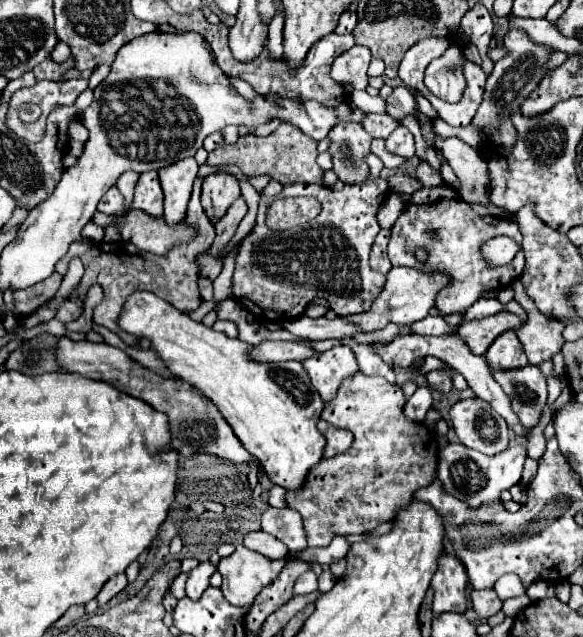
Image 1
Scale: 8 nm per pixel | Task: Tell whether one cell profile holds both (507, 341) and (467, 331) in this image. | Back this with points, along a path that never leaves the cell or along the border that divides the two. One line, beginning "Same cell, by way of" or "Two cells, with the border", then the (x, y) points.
Two cells, with the border (485, 355), (490, 344), (502, 332), (517, 329)

